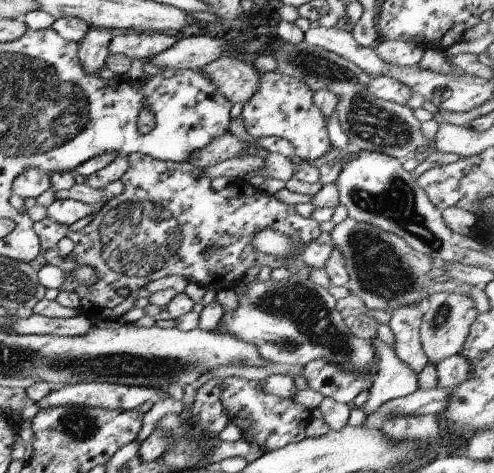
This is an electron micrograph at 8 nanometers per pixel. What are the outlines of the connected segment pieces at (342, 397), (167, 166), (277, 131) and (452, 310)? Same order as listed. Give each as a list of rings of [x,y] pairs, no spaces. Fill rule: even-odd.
[[[315,359],[303,366],[302,376],[306,379],[308,388],[319,392],[323,397],[331,397],[338,403],[353,400],[362,390],[368,390],[372,385],[375,367],[366,373],[355,373],[351,369],[336,367],[323,359]]]
[[[131,153],[126,156],[128,167],[121,175],[123,190],[115,197],[107,198],[99,211],[93,214],[91,220],[78,232],[70,232],[64,225],[53,223],[49,218],[43,218],[32,225],[39,240],[39,252],[47,265],[60,268],[65,274],[64,283],[59,290],[75,291],[79,297],[77,309],[79,314],[91,322],[99,319],[115,320],[133,308],[136,290],[150,280],[177,274],[189,282],[205,289],[218,291],[233,289],[241,280],[245,270],[255,264],[260,254],[255,254],[250,243],[256,233],[263,229],[273,229],[283,233],[295,242],[308,242],[316,239],[320,233],[318,222],[304,218],[295,213],[293,205],[278,202],[271,195],[261,192],[245,180],[238,180],[219,190],[209,186],[207,177],[197,176],[199,170],[183,163],[160,161],[141,153]],[[62,238],[73,241],[73,249],[65,258],[59,257],[55,244]],[[87,265],[94,268],[96,281],[90,285],[82,285],[73,277],[72,272],[77,267]],[[127,288],[130,293],[119,296],[117,290]]]
[[[273,70],[258,73],[258,89],[243,104],[240,112],[245,130],[254,138],[275,136],[285,138],[294,147],[295,156],[302,161],[314,160],[328,152],[331,145],[325,130],[325,120],[314,105],[310,87],[294,77],[286,77]]]
[[[440,292],[427,295],[423,303],[418,337],[428,362],[435,365],[444,358],[459,354],[469,327],[477,315],[473,301],[465,293]]]

